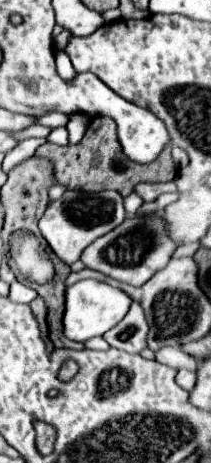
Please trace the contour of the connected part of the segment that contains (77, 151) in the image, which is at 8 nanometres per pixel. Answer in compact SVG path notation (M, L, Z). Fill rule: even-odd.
M96 117L92 119L84 139L78 145L54 145L54 143L44 143L42 147L38 147L38 157L50 157L50 161L54 161L56 165L56 181L62 185L68 185L68 189L80 189L80 191L106 191L106 189L114 189L118 191L122 197L130 195L134 185L148 181L148 183L158 183L158 181L172 181L176 177L176 165L172 161L170 155L170 145L162 149L162 153L158 155L156 161L152 163L136 163L130 161L116 137L116 125L110 117Z

